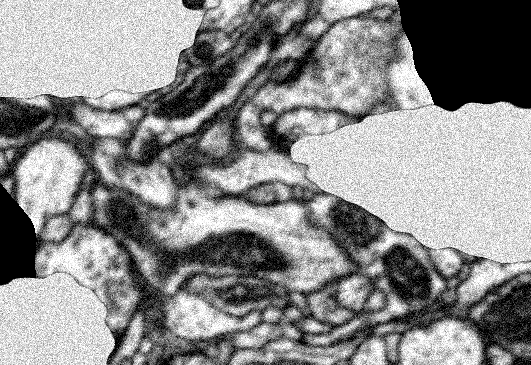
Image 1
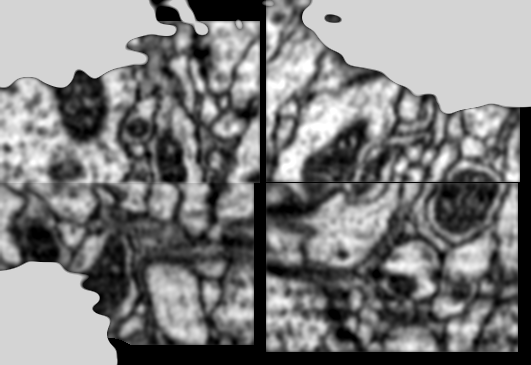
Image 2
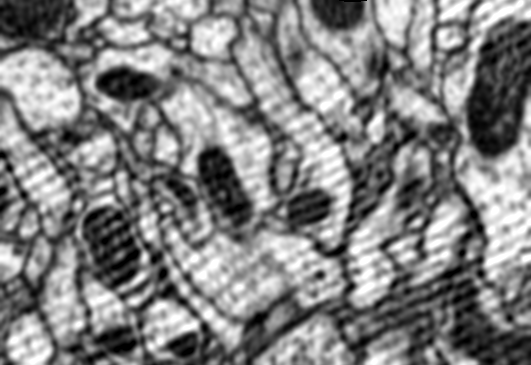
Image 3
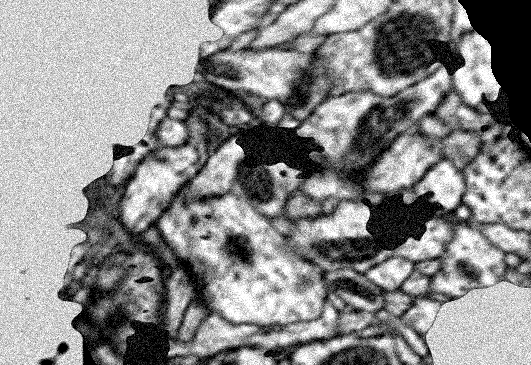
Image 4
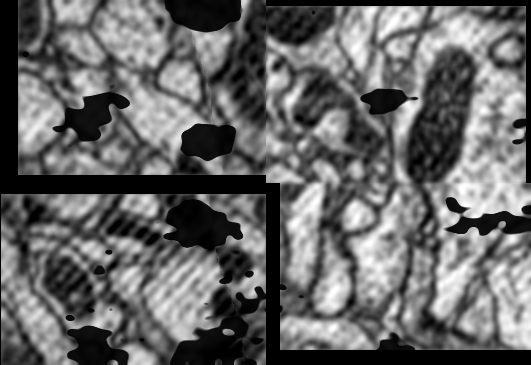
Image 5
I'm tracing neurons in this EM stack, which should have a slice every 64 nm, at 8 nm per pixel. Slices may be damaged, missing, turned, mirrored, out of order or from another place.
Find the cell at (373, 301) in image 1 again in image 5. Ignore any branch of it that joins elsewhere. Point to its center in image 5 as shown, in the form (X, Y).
(124, 130)

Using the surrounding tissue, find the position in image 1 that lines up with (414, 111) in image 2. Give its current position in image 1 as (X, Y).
(340, 302)

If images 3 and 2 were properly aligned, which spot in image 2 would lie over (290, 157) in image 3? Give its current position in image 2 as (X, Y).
(288, 113)

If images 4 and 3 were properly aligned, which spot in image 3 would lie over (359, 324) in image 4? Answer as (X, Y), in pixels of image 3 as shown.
(138, 207)

